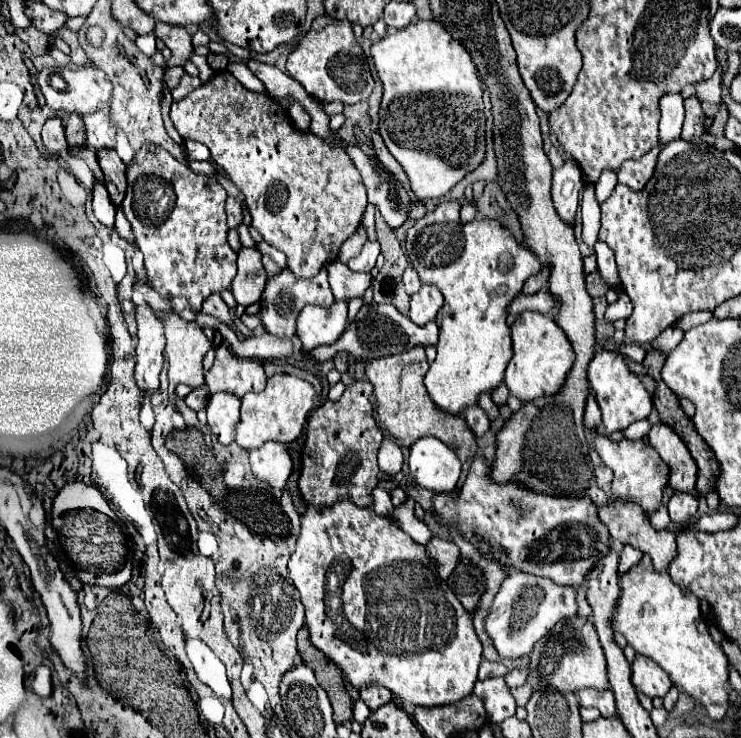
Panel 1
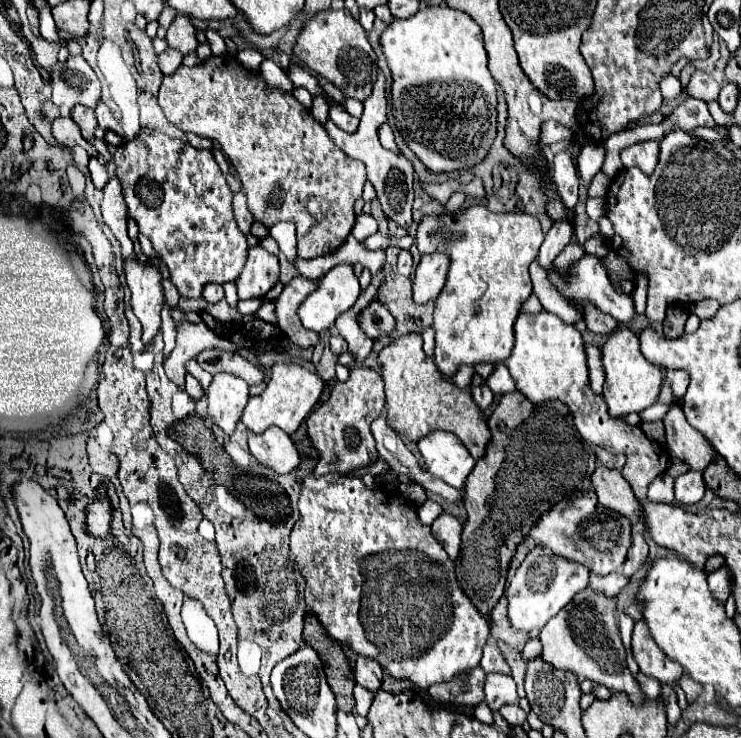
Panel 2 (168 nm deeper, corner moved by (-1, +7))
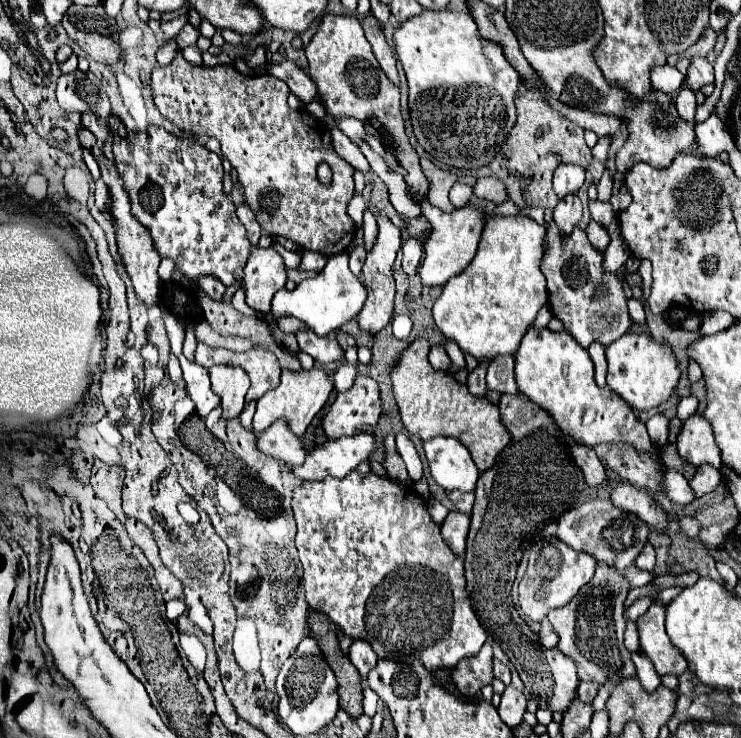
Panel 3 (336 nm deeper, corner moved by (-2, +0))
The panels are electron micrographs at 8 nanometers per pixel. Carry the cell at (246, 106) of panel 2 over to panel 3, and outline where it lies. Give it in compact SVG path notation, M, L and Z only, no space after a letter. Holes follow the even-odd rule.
M177 52L177 58L169 66L157 66L153 70L151 92L159 112L179 130L191 136L207 134L219 140L223 156L237 170L245 194L245 204L253 210L257 222L267 234L287 238L301 246L303 250L321 252L325 256L335 256L347 250L357 230L347 214L347 206L355 196L353 190L355 168L349 166L333 150L331 132L325 126L325 122L319 122L307 110L293 110L287 104L289 88L285 88L285 82L269 74L245 76L237 72L233 64L219 64L213 68L193 66L181 56L181 52ZM321 162L327 162L333 172L333 182L329 186L323 186L317 180L317 166Z

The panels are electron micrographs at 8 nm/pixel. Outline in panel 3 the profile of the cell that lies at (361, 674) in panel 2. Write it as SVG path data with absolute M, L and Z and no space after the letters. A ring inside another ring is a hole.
M355 640L355 642L351 644L349 658L351 658L351 662L355 664L355 668L359 670L359 674L361 674L363 680L367 678L369 670L377 664L377 656L375 656L375 652L373 652L371 646L369 646L367 642L363 642L363 640Z

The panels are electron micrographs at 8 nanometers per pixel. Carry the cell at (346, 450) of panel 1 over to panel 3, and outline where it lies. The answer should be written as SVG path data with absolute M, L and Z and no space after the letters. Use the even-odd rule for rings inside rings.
M357 376L353 388L337 394L323 418L323 432L329 440L337 440L337 436L355 436L357 432L373 432L379 414L379 384L369 376Z

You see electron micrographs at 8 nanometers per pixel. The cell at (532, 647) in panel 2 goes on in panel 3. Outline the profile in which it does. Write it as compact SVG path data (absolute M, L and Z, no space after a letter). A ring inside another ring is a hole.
M545 618L545 620L541 622L541 630L539 630L539 644L541 644L543 648L555 648L557 642L559 642L559 638L557 638L557 634L553 632L549 620Z

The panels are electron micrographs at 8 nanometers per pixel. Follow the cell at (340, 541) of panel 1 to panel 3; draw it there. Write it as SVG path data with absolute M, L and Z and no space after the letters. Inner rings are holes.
M351 472L349 476L345 476L343 480L339 478L325 478L321 482L303 482L301 486L295 488L293 492L293 512L295 512L295 522L297 522L297 536L295 536L295 544L299 550L299 560L303 564L305 576L303 576L303 584L305 584L305 594L307 594L307 602L313 610L327 614L341 630L345 636L349 636L351 640L365 640L369 642L369 646L373 648L373 652L379 658L389 658L389 660L397 660L401 656L417 656L421 660L421 664L425 666L425 670L429 672L437 672L437 670L453 670L461 660L475 656L481 646L487 642L487 632L481 626L481 622L477 620L473 608L471 608L471 600L465 592L465 576L463 576L463 558L455 556L451 552L451 548L443 542L439 526L431 520L425 500L417 494L411 492L411 488L403 488L393 480L387 478L379 478L373 472L369 476L361 476L359 472Z

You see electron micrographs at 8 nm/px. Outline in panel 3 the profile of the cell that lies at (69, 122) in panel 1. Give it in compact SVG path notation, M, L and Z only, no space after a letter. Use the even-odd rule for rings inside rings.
M85 112L83 116L81 116L81 124L83 124L83 128L87 128L89 132L93 132L93 136L97 138L97 142L99 142L99 146L105 142L105 138L109 136L109 126L107 126L107 120L103 118L99 118L99 116L95 116L95 114L89 114L89 112Z

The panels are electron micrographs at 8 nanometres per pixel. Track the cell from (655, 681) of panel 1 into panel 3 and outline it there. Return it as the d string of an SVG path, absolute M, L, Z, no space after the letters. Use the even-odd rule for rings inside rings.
M653 604L637 620L637 632L639 632L641 652L653 662L655 672L659 676L667 676L667 674L681 676L687 670L687 660L681 656L677 648L673 648L665 632L665 608L663 606Z

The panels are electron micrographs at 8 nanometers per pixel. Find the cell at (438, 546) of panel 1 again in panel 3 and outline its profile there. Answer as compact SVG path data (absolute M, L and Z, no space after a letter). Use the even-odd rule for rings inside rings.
M449 512L445 522L441 524L441 534L447 546L457 554L465 554L465 540L469 532L469 516L463 512Z

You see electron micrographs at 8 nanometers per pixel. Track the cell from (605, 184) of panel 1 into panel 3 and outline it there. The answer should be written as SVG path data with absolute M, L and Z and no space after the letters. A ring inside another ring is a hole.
M689 90L689 92L681 92L675 100L675 106L677 106L677 112L681 116L681 120L689 120L689 122L695 122L695 110L697 110L697 102L695 102L695 94Z

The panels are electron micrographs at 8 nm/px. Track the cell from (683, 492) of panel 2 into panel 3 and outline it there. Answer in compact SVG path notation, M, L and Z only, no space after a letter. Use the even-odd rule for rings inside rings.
M703 464L703 466L697 468L695 476L689 480L689 488L693 490L693 494L695 494L697 498L701 498L701 496L713 492L713 490L721 484L721 478L723 478L723 476L721 476L719 470L715 470L713 466Z

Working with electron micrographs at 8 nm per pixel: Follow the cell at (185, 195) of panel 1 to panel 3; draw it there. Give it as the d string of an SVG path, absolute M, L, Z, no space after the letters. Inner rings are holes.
M157 126L115 140L113 154L115 166L123 178L123 188L131 200L131 212L141 224L145 224L145 228L149 228L159 256L171 258L175 268L191 282L197 282L201 276L213 276L225 286L239 284L245 260L249 260L253 246L249 244L243 224L237 220L231 196L223 192L223 166L219 156L199 146L195 138L177 138Z

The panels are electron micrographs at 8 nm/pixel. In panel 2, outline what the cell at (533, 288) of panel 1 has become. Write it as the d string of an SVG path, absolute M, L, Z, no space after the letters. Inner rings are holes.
M568 219L554 221L550 231L544 235L544 243L538 253L540 265L548 269L552 265L552 257L556 257L556 253L560 253L560 249L564 249L564 245L568 245L570 237L572 237L572 223Z

